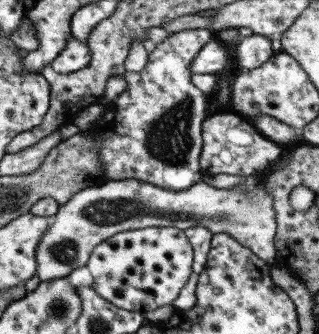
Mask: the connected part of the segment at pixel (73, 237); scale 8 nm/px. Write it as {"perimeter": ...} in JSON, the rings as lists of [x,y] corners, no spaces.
{"perimeter":[[[255,175],[249,181],[229,189],[213,188],[200,180],[181,191],[169,191],[167,188],[157,187],[138,179],[102,180],[91,187],[85,187],[81,191],[76,191],[51,217],[50,226],[35,248],[35,276],[40,281],[66,277],[73,269],[86,265],[93,248],[107,237],[144,227],[176,227],[180,230],[186,230],[188,227],[204,227],[212,234],[226,233],[259,259],[272,263],[275,257],[275,210],[272,208],[273,198],[264,186],[264,178],[263,175]]]}

